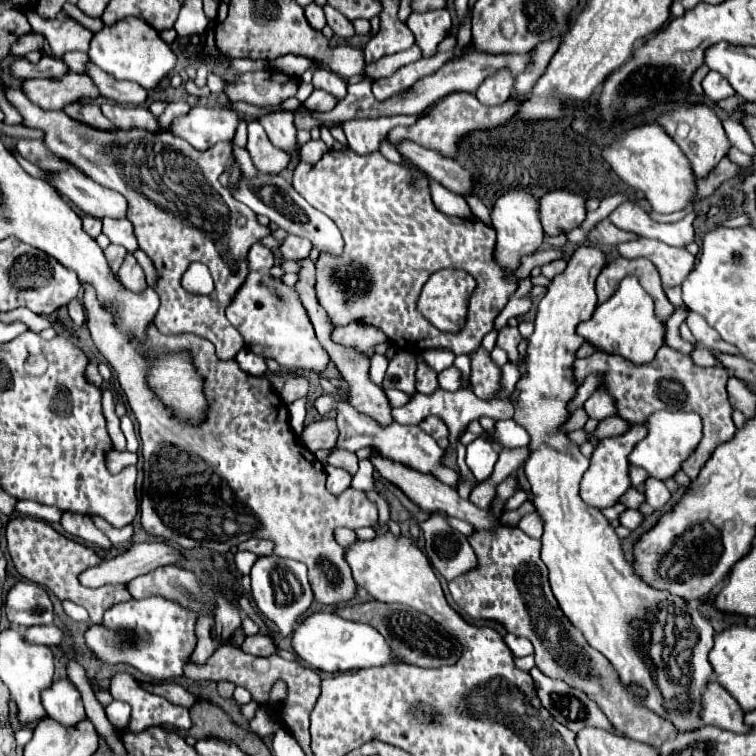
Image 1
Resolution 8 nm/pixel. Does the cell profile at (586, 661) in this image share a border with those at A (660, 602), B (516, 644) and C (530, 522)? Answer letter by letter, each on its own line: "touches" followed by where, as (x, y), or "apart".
A: touches (596, 648)
B: touches (525, 638)
C: touches (527, 534)

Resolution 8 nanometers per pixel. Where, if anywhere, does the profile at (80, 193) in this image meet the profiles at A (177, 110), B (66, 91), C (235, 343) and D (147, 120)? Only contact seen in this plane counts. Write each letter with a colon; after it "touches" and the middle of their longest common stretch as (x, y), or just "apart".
A: apart
B: apart
C: touches (103, 186)
D: apart

